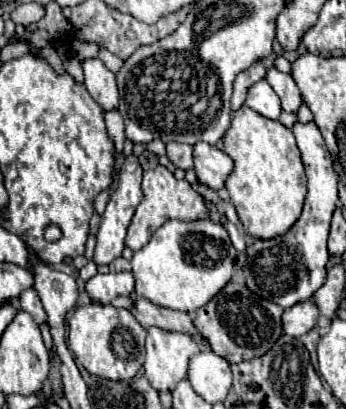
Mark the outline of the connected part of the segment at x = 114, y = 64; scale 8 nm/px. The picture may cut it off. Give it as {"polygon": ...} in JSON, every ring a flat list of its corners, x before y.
{"polygon":[[99,50,99,60,111,70,111,72,119,72,119,68,123,66,123,60,117,58,115,54,109,54,109,50]]}

